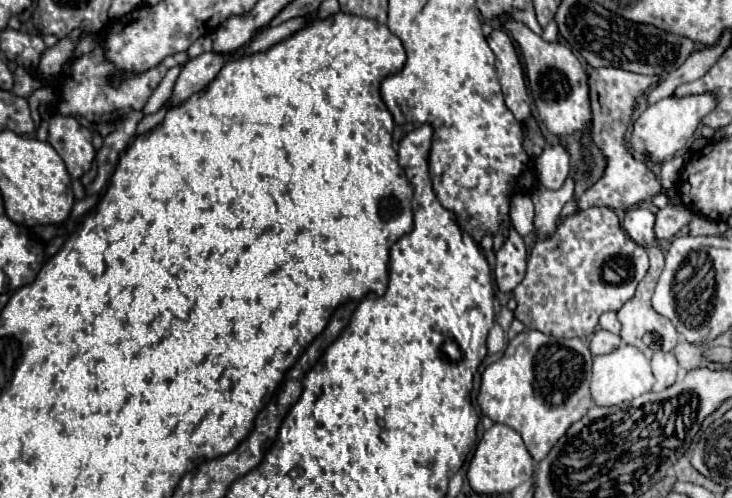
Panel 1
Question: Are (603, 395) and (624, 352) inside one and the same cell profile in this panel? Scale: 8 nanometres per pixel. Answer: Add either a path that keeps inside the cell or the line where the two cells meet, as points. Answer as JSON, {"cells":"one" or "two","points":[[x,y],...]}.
{"cells":"one","points":[[618,373]]}

